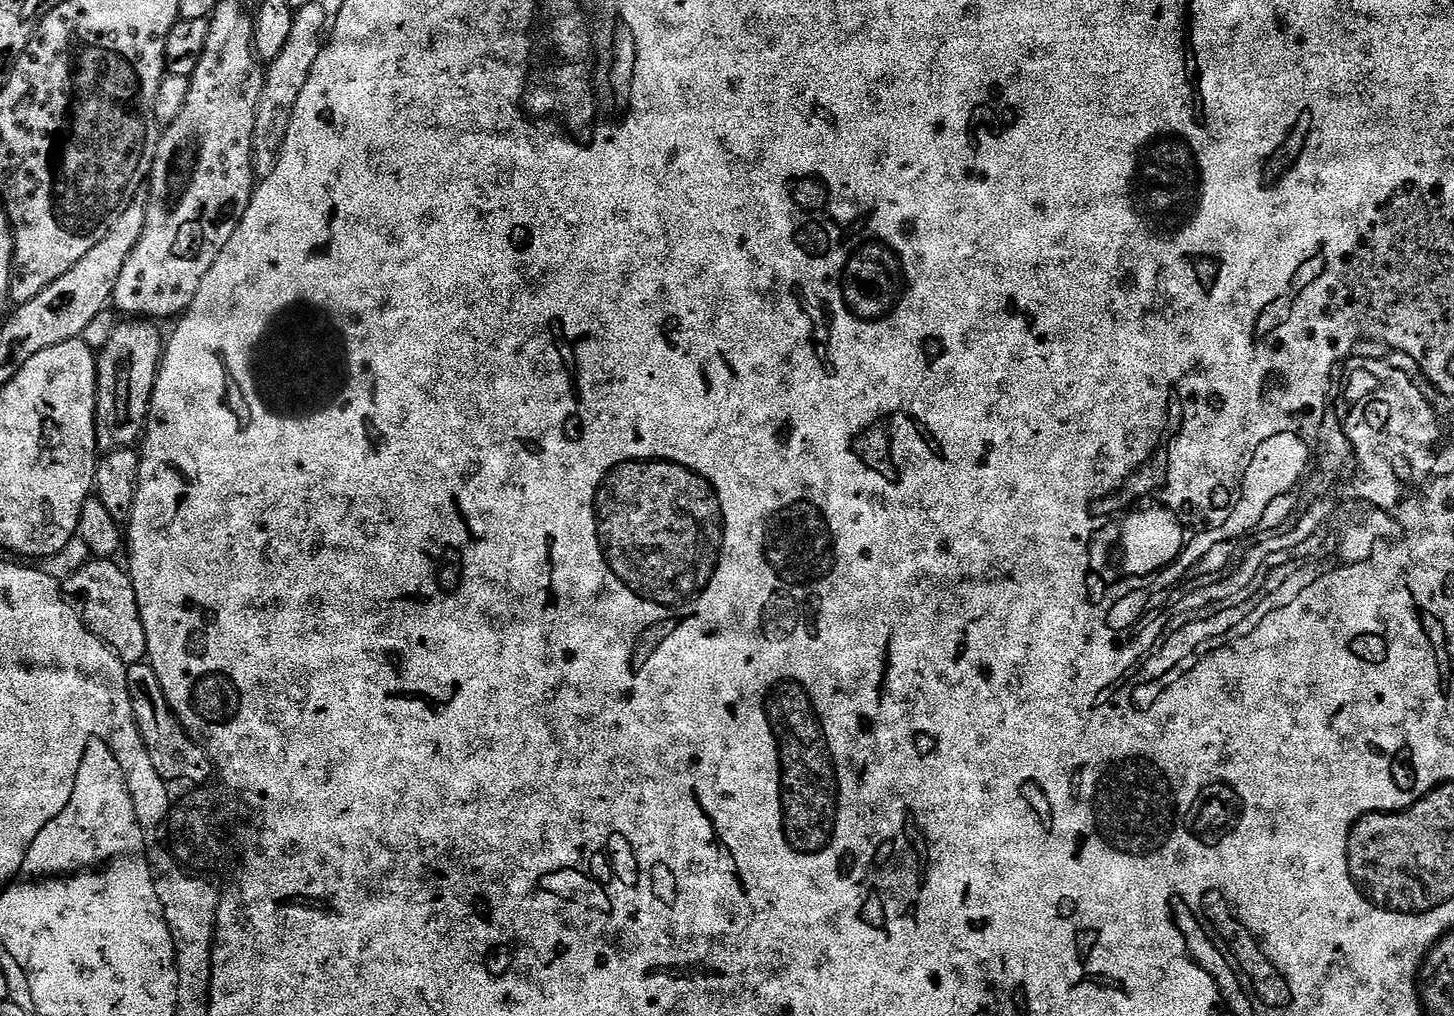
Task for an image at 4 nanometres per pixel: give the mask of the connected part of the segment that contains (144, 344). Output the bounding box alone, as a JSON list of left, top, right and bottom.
[96,318,162,453]

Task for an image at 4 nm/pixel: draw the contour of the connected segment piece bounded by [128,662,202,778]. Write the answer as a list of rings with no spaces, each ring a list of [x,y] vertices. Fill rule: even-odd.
[[[143,662],[128,665],[128,689],[130,702],[134,706],[134,718],[138,730],[142,734],[142,742],[150,754],[150,762],[154,762],[154,770],[162,778],[195,776],[194,761],[201,753],[201,747],[180,724],[174,714],[170,702],[166,702],[166,694],[158,682],[158,674],[154,674],[152,665]]]

